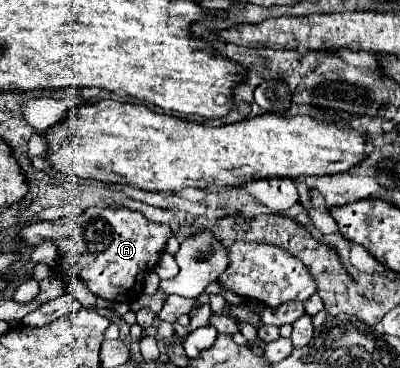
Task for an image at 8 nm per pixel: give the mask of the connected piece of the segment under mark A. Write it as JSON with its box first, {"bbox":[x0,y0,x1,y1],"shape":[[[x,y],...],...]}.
{"bbox":[18,207,172,303],"shape":[[[88,207],[80,215],[68,215],[56,221],[38,221],[18,233],[24,245],[30,247],[50,239],[58,247],[58,271],[66,282],[77,277],[86,283],[92,295],[118,303],[132,303],[142,295],[144,277],[158,263],[170,235],[172,231],[168,225],[152,223],[142,213],[126,207]]]}

